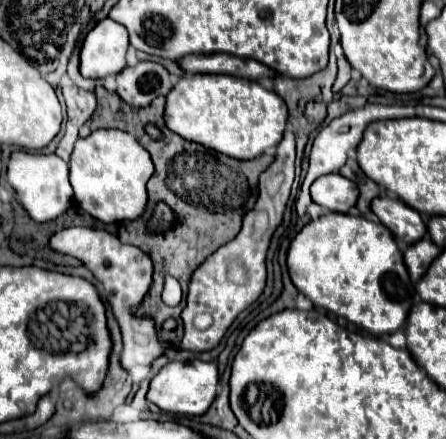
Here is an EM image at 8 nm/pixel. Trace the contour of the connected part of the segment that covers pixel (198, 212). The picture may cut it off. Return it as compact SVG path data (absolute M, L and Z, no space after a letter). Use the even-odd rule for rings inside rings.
M96 87L96 97L98 97L98 107L96 107L94 115L90 117L90 121L86 121L86 125L82 125L80 137L88 137L92 131L108 129L108 127L128 131L128 123L132 123L132 133L136 135L140 145L148 149L148 153L152 155L154 167L156 167L152 179L148 181L148 195L150 195L148 207L152 207L152 201L166 201L174 209L174 213L178 213L180 221L172 231L168 231L166 235L160 235L160 237L150 237L148 241L134 241L134 223L146 223L146 217L128 221L128 223L124 223L124 229L126 229L126 233L130 233L130 241L128 239L122 241L122 243L140 247L154 261L154 283L142 303L144 309L148 313L156 315L158 321L164 321L168 317L178 317L180 307L166 307L162 303L160 293L164 287L164 277L172 275L174 279L180 281L182 293L188 291L190 275L194 273L194 269L208 255L212 255L220 245L232 241L238 235L244 213L248 213L258 199L258 177L274 161L274 155L264 153L252 161L232 159L228 155L206 149L200 143L186 141L180 135L172 133L164 123L164 117L162 117L164 103L160 103L160 101L144 107L144 115L142 115L142 109L126 105L116 93L110 93L104 87ZM150 121L156 123L160 127L160 131L164 133L164 137L160 141L154 141L144 133L142 127Z

